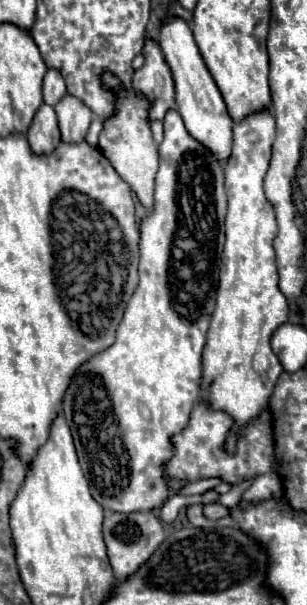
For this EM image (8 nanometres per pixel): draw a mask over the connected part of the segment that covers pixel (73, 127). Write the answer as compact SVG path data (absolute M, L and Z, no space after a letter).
M64 94L64 98L54 106L62 140L84 140L94 112L76 96Z

